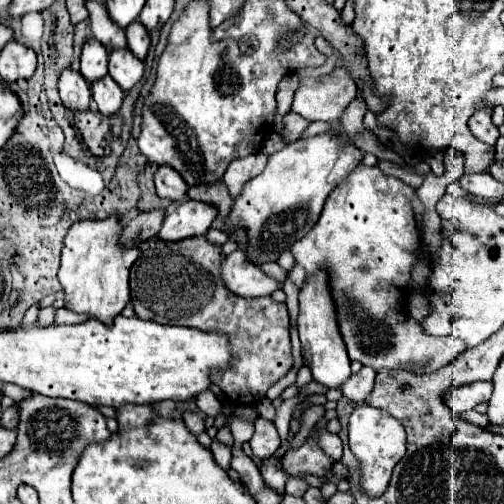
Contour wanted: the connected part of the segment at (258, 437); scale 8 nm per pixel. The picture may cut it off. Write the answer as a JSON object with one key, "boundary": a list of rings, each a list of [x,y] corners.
{"boundary":[[[260,415],[256,417],[254,425],[256,425],[256,433],[254,433],[254,437],[250,439],[252,453],[254,453],[258,459],[268,459],[268,457],[272,457],[272,455],[276,453],[276,449],[280,447],[278,431],[276,431],[274,423],[262,419]]]}

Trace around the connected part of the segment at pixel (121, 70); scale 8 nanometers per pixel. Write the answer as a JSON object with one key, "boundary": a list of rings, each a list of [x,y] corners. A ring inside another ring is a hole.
{"boundary":[[[126,47],[122,51],[110,53],[108,73],[124,91],[130,91],[142,79],[144,63],[136,59],[136,55],[132,55],[132,51]]]}

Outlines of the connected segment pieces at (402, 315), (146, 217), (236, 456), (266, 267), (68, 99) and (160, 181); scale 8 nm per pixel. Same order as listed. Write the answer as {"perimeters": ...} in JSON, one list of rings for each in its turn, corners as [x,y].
{"perimeters":[[[[360,163],[352,171],[352,175],[346,177],[330,193],[318,223],[304,235],[304,239],[298,239],[298,243],[292,245],[294,259],[306,269],[308,277],[316,273],[318,269],[330,271],[330,287],[332,287],[332,295],[336,303],[338,325],[340,325],[340,333],[344,337],[348,355],[352,361],[360,361],[362,365],[374,367],[374,371],[380,371],[384,367],[400,369],[406,363],[426,361],[428,363],[426,367],[412,369],[412,371],[430,373],[430,371],[450,365],[456,359],[456,355],[464,351],[464,345],[460,339],[428,337],[422,331],[418,321],[414,321],[404,309],[398,309],[402,291],[406,289],[410,281],[410,269],[414,265],[414,251],[422,235],[422,211],[424,207],[418,201],[416,189],[412,189],[410,185],[402,183],[396,177],[382,173],[378,167],[366,167]]],[[[154,209],[154,211],[144,211],[140,213],[136,219],[132,219],[130,223],[126,223],[126,231],[122,235],[122,243],[124,245],[132,245],[134,241],[146,241],[150,237],[156,237],[160,227],[162,227],[162,219],[164,219],[166,211],[164,209]]],[[[236,439],[234,447],[232,447],[232,463],[230,463],[230,467],[238,471],[240,481],[248,487],[248,491],[252,495],[256,495],[264,487],[262,475],[258,471],[258,465],[242,451],[242,441],[240,439]]],[[[264,263],[262,265],[262,271],[266,271],[268,275],[272,275],[280,283],[284,283],[284,279],[286,279],[286,271],[278,263]]],[[[70,67],[64,69],[58,77],[58,91],[68,109],[82,111],[90,107],[90,99],[92,99],[90,85],[86,83],[86,79],[82,79],[80,71],[74,71]]],[[[158,167],[154,173],[156,193],[162,199],[170,201],[182,201],[188,191],[188,183],[178,175],[178,171],[172,171],[172,167]]]]}

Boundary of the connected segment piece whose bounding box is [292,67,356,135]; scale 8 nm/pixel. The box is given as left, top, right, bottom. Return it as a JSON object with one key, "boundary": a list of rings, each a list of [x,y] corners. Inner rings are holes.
{"boundary":[[[336,67],[332,73],[318,79],[302,77],[300,87],[294,93],[292,111],[310,121],[330,121],[334,133],[346,135],[338,123],[338,117],[354,97],[356,83],[342,67]]]}

